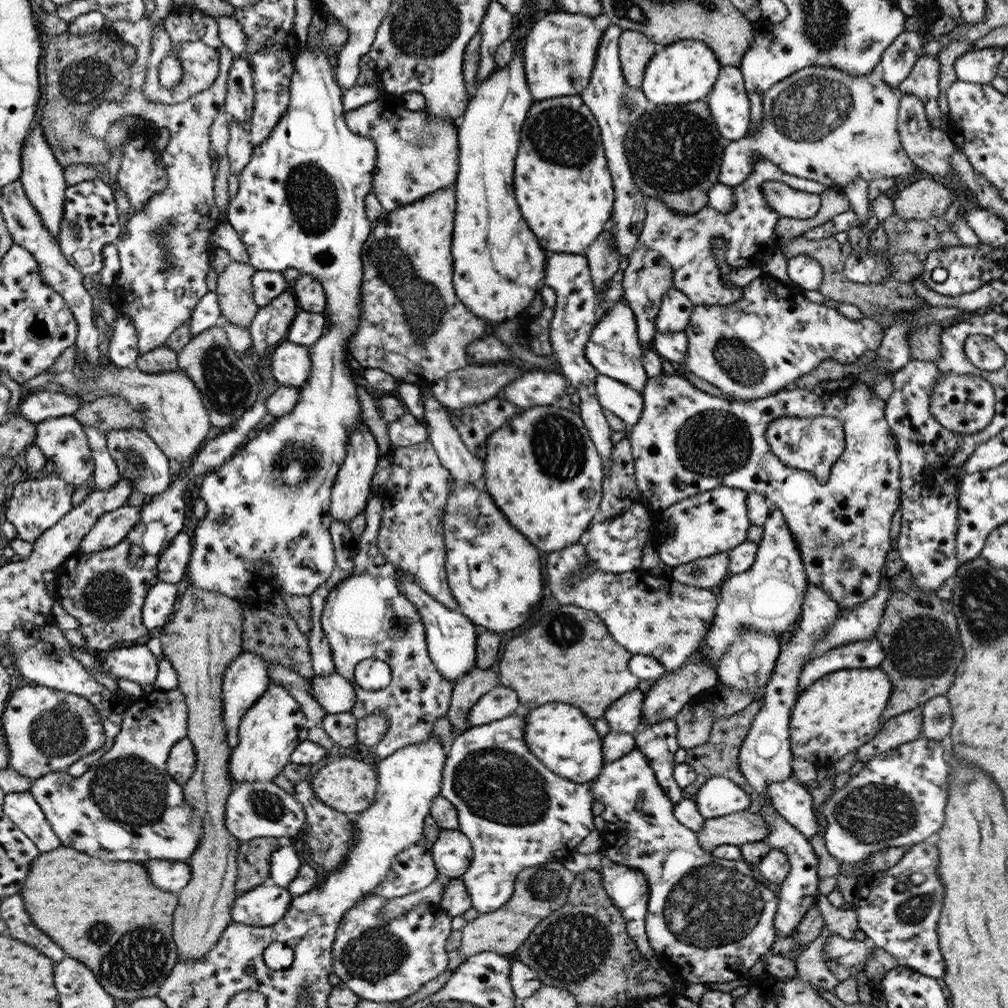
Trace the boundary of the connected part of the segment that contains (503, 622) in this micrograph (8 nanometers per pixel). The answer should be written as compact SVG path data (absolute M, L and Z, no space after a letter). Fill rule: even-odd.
M455 482L447 502L448 504L446 504L443 514L443 541L446 549L445 567L447 572L447 583L452 591L452 596L454 596L458 603L458 611L468 617L476 626L478 626L478 628L488 629L489 631L498 633L502 636L505 634L506 630L514 630L514 628L518 628L520 624L524 624L526 618L530 618L530 614L536 610L536 606L538 606L540 600L542 600L542 588L544 588L544 582L542 582L543 561L541 552L533 546L526 536L510 524L510 521L504 516L504 513L496 508L496 504L494 504L488 491L485 492L480 490L480 488L476 486L476 483Z

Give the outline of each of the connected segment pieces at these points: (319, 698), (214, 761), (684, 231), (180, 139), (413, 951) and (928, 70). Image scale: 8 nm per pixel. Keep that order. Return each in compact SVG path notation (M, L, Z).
M338 673L331 675L314 675L309 678L313 697L327 714L340 714L352 710L358 694L355 685Z
M192 583L182 589L178 607L173 619L165 624L160 642L164 655L173 664L178 675L177 686L186 696L187 708L190 710L190 725L187 738L194 742L198 770L183 785L183 793L203 817L203 836L188 864L191 866L191 883L178 892L179 904L176 908L176 946L179 955L185 961L200 960L216 943L223 932L235 922L233 908L238 890L235 888L238 879L239 842L226 827L227 798L232 791L230 758L231 745L227 743L227 725L223 721L223 678L231 662L243 652L243 608L239 600L230 598L221 592L204 590Z
M756 158L754 160L754 170L750 176L742 184L733 186L733 193L735 198L735 205L727 212L720 212L710 205L703 206L696 214L680 214L679 212L672 212L671 208L659 199L653 196L646 197L646 215L643 222L642 232L639 233L638 245L642 248L646 247L653 251L658 251L668 262L673 270L674 288L681 290L694 305L729 305L734 301L739 301L742 298L743 289L740 288L725 288L724 282L719 275L719 264L712 252L712 241L719 236L727 244L725 250L726 262L735 269L754 267L761 265L767 256L770 256L776 248L779 248L775 240L775 228L780 216L763 195L763 186L768 181L782 181L789 187L795 188L797 191L810 192L814 194L821 194L827 189L827 186L822 183L817 183L813 180L801 179L799 176L786 174L776 164L764 160L764 158Z
M192 6L174 9L164 20L162 29L173 40L179 42L192 42L202 40L208 46L215 48L219 54L219 73L213 85L206 90L197 92L194 96L176 104L157 103L150 101L143 92L143 85L147 78L147 63L150 62L152 48L152 22L149 17L142 18L140 22L132 24L128 20L110 21L103 26L103 30L116 32L125 43L131 44L137 50L137 59L132 65L132 86L122 100L106 100L94 112L87 116L83 123L84 132L94 137L104 137L111 124L124 115L136 115L149 120L159 127L164 126L170 132L170 140L163 154L164 165L167 166L167 175L170 183L166 190L154 196L143 210L131 211L126 217L127 227L124 228L121 238L114 242L119 252L120 271L113 284L110 286L110 304L119 313L127 314L134 323L139 338L138 348L145 353L166 345L166 340L174 334L180 326L190 320L195 307L210 289L206 288L206 276L210 272L210 257L212 246L210 234L221 223L218 220L218 207L214 204L214 174L212 174L212 158L210 158L210 127L219 112L224 112L227 104L227 80L230 78L231 64L236 55L220 40L216 17L207 16L200 9Z
M370 895L364 899L364 904L353 907L338 928L332 952L334 973L340 979L341 985L357 994L360 1000L375 1003L391 1003L412 996L415 992L421 991L424 984L442 974L448 968L448 953L445 946L452 932L452 917L444 913L439 906L422 903L400 918L382 923L378 912L386 903L388 899Z
M923 54L912 67L910 74L899 84L899 95L912 94L924 105L927 120L937 129L942 117L938 107L940 61L936 56Z

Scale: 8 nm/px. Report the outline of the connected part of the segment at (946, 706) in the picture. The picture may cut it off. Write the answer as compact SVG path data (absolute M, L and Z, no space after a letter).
M946 694L932 697L920 709L923 716L922 737L941 741L950 734L953 714Z

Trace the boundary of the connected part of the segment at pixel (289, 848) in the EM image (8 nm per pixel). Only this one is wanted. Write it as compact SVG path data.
M286 841L273 855L269 881L279 885L280 888L288 889L288 884L298 876L298 870L300 870L299 852L299 848L294 848L294 844Z

